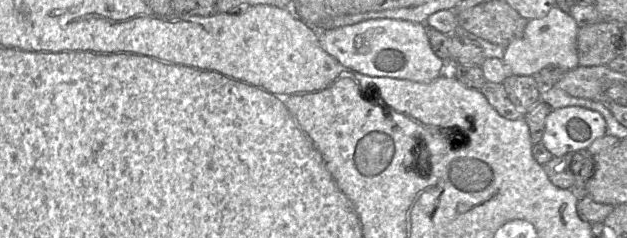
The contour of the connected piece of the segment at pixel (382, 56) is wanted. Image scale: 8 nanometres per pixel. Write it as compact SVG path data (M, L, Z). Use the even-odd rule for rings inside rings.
M370 19L353 25L317 31L319 44L341 65L373 76L428 83L447 72L447 62L433 52L425 23L396 19Z

